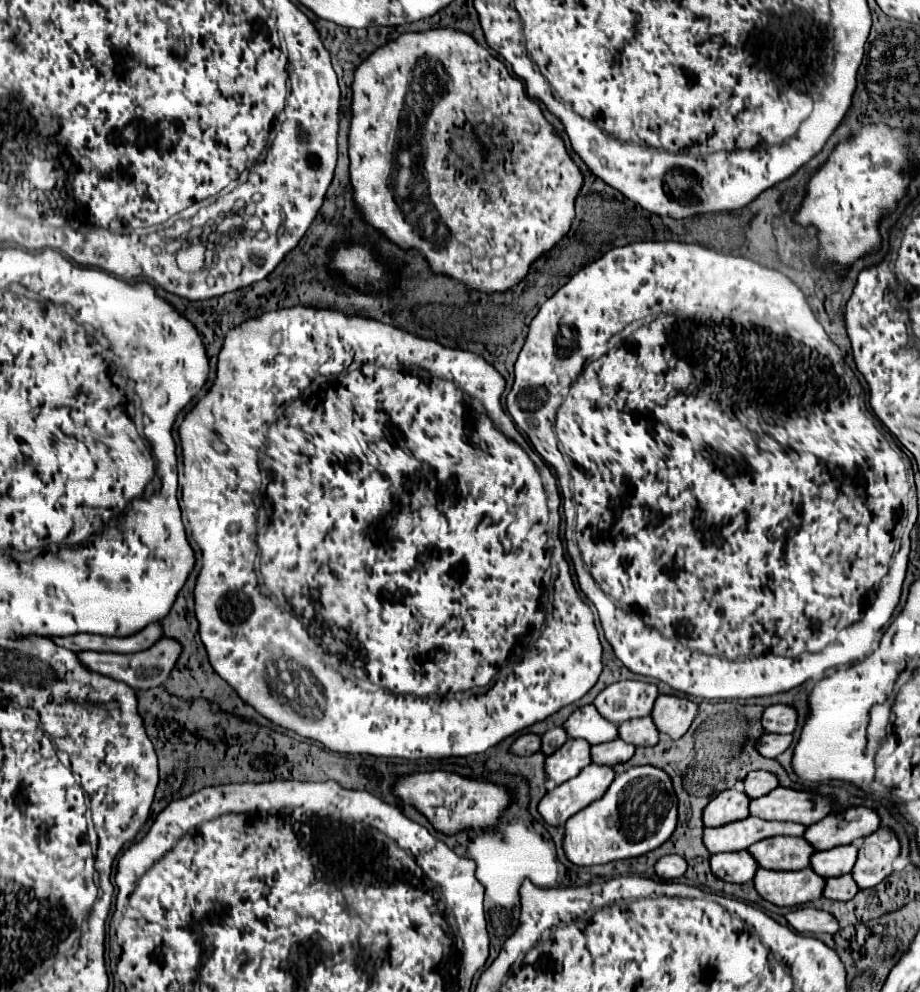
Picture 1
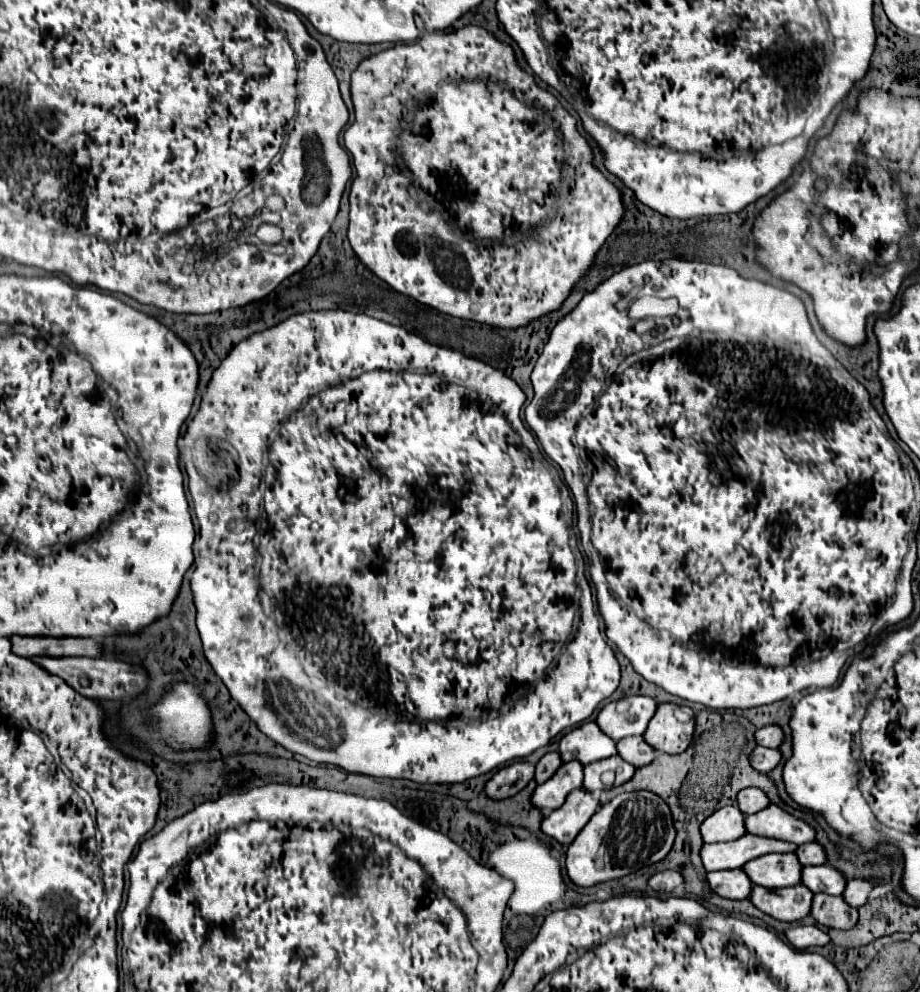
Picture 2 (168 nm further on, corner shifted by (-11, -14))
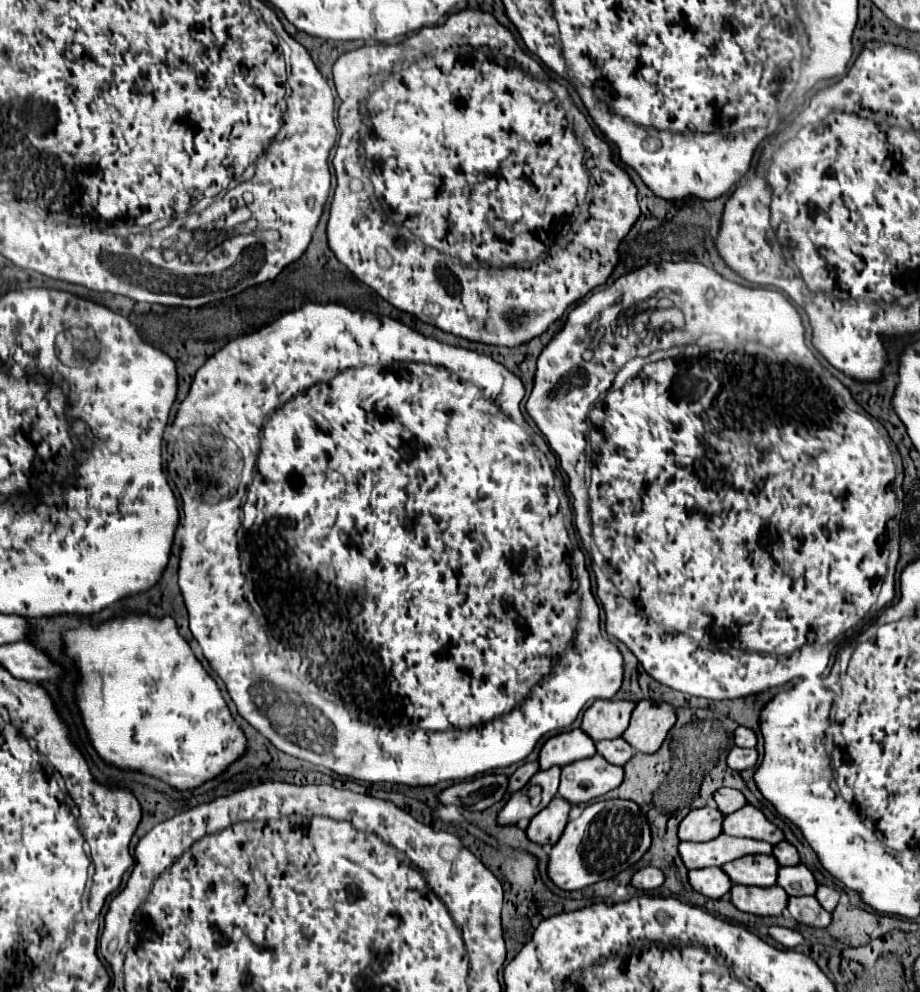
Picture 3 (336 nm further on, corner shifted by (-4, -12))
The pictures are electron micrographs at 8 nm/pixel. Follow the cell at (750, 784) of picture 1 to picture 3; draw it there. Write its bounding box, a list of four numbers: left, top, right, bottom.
[714,787,746,815]

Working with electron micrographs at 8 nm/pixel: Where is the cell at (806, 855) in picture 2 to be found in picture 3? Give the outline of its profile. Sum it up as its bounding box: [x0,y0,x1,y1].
[772,841,800,865]

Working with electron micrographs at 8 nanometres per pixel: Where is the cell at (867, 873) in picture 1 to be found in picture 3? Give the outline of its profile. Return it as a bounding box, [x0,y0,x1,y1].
[816,885,838,913]

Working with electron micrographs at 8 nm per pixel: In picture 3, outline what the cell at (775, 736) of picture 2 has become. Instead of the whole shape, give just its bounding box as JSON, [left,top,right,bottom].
[734,727,756,747]

